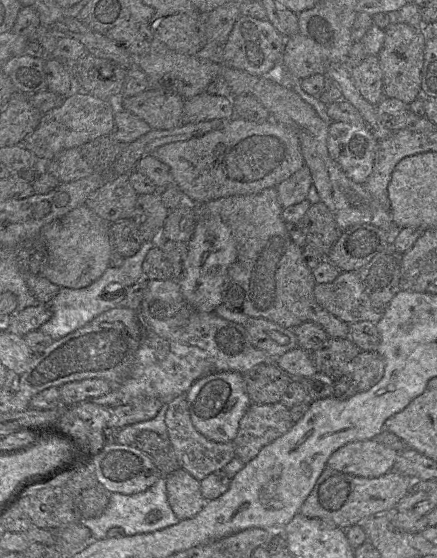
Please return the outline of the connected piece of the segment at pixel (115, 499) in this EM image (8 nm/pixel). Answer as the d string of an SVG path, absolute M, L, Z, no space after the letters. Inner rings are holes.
M161 477L150 488L140 493L132 495L111 493L108 506L104 512L99 517L83 519L81 523L91 531L94 540L101 540L107 538L107 532L112 527L120 527L124 530L126 536L132 536L161 530L178 522L180 520L174 514L168 502L165 477ZM154 510L161 513L160 519L154 523L148 523L147 516Z

